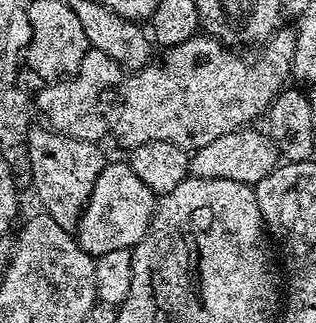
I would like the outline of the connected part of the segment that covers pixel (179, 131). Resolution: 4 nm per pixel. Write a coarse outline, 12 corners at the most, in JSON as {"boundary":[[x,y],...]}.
{"boundary":[[296,32],[253,57],[207,35],[118,86],[111,137],[192,153],[284,86]]}

